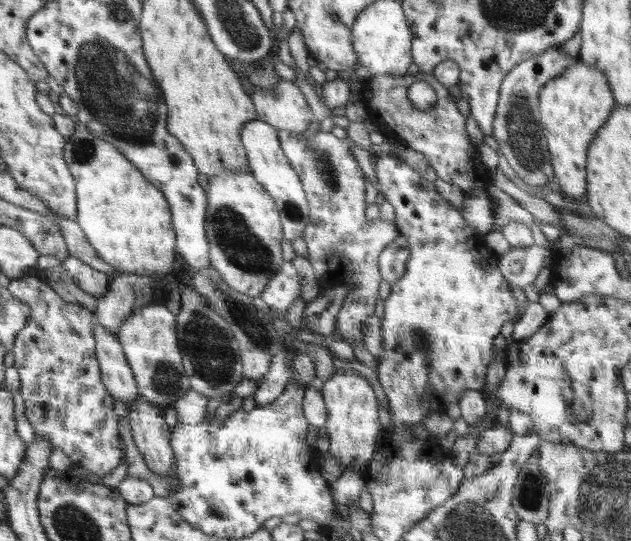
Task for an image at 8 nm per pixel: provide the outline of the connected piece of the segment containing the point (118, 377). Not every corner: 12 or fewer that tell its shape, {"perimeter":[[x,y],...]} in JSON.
{"perimeter":[[93,318],[96,359],[114,400],[132,404],[133,371],[115,335]]}

